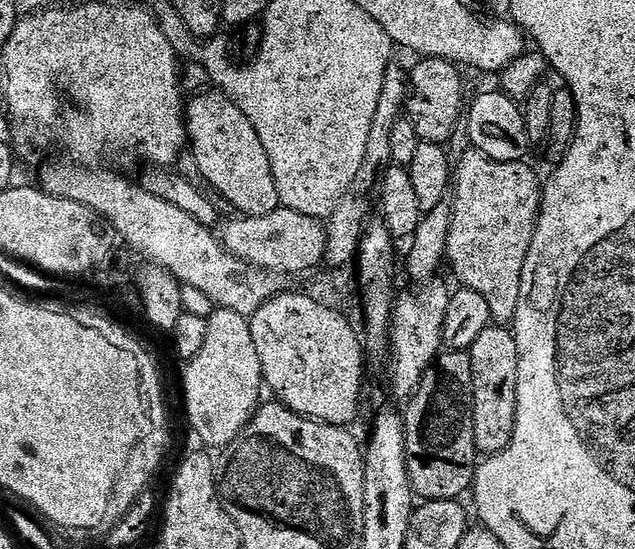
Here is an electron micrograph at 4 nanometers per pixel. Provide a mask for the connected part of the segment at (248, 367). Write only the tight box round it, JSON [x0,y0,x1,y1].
[184,308,264,449]

